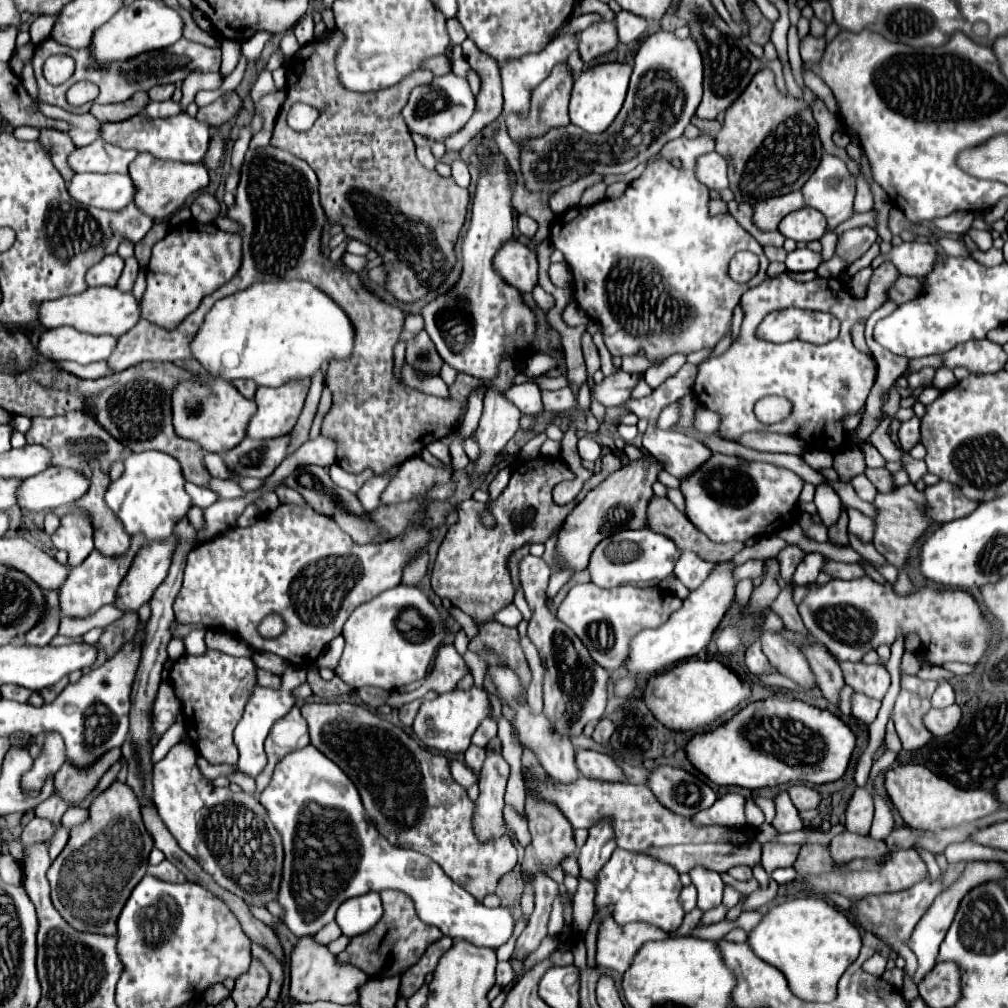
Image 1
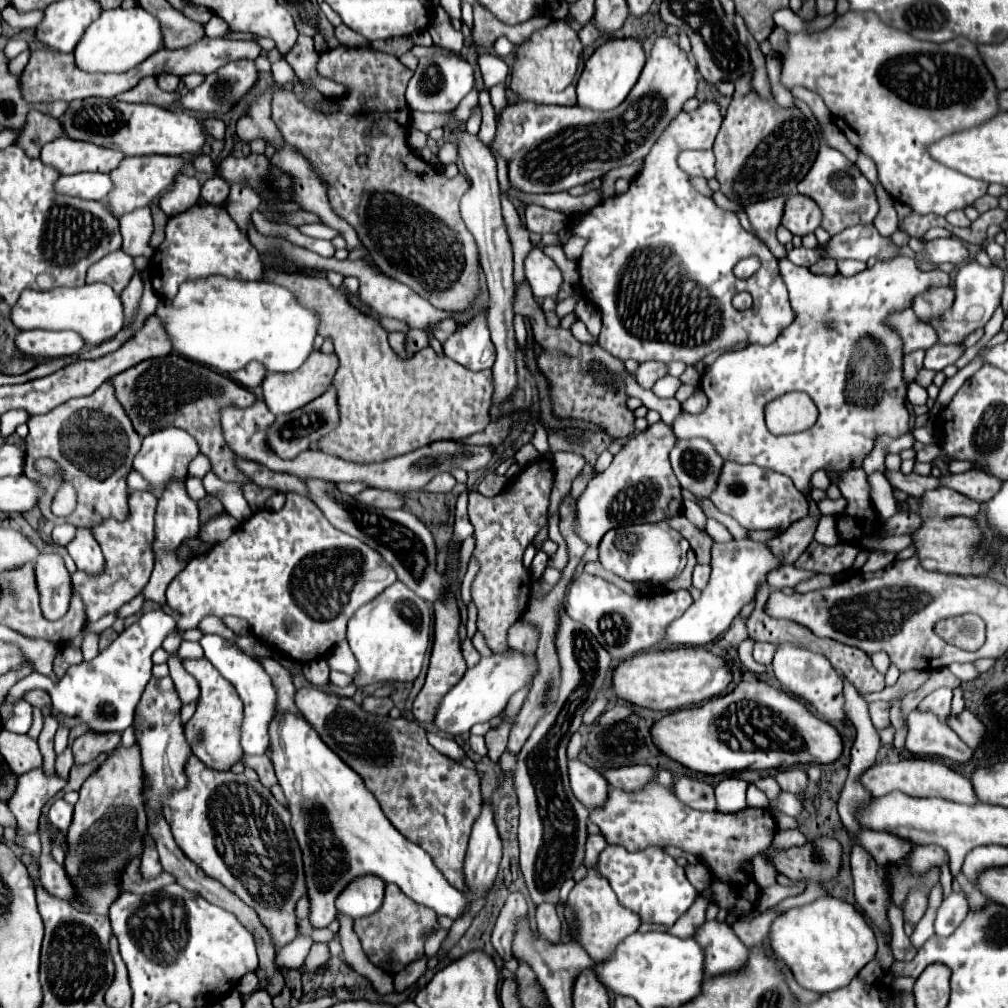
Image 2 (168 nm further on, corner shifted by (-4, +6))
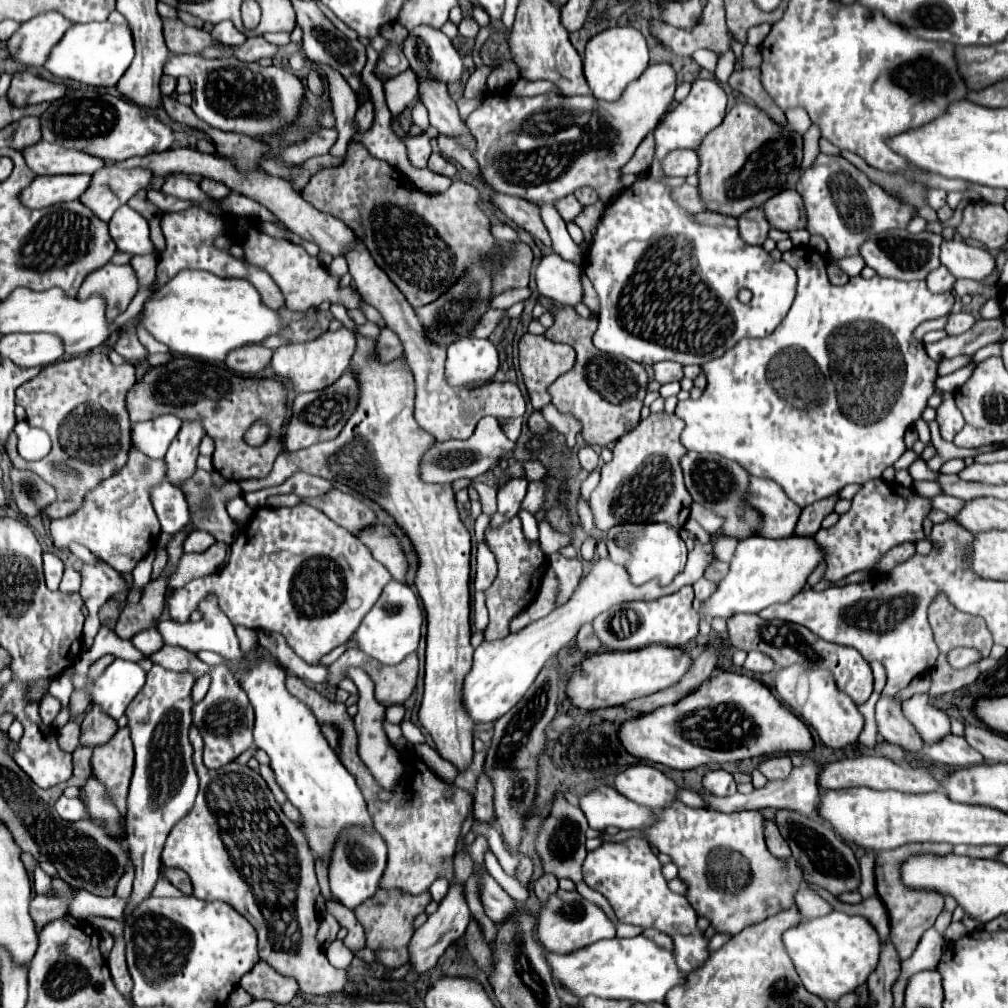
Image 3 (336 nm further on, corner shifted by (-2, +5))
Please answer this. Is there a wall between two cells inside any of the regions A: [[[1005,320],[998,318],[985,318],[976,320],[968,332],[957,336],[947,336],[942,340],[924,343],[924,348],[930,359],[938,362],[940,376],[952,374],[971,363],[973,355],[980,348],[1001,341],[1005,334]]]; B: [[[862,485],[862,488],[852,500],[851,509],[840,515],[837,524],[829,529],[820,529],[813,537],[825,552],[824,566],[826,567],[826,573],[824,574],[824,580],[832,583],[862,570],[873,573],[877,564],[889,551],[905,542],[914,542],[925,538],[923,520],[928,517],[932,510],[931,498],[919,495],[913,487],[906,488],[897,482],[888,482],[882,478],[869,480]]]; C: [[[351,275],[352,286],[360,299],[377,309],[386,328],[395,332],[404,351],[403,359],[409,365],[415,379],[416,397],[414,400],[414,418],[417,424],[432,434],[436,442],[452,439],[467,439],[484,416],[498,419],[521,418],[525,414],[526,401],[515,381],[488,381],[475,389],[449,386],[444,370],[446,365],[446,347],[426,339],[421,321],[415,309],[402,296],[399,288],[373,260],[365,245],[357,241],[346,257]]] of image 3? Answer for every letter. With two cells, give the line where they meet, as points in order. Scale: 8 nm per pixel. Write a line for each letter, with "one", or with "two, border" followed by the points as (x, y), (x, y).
A: two, border (972, 356), (959, 354), (942, 359), (938, 363)
B: one
C: one

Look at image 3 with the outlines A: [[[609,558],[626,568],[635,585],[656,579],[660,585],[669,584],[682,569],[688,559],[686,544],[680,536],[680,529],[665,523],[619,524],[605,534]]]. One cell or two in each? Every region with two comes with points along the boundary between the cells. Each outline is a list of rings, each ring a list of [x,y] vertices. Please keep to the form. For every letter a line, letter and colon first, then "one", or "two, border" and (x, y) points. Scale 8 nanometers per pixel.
A: one

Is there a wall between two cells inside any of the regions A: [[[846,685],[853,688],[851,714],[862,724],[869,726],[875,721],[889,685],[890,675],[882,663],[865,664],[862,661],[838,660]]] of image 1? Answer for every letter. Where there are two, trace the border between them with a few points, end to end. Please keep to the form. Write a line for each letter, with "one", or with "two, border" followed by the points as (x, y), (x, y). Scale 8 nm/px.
A: two, border (855, 692), (860, 692), (880, 701)

